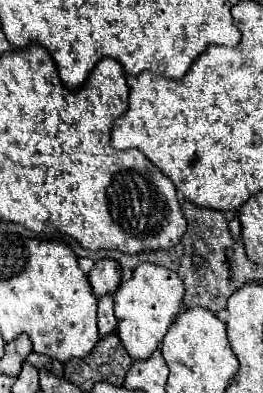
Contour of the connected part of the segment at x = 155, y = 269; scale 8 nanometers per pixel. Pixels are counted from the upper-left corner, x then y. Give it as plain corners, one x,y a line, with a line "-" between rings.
141,264
133,270
133,276
127,282
121,282
113,294
117,336
133,360
145,360
159,348
167,328
179,314
183,294
185,290
181,278
173,270
157,264

